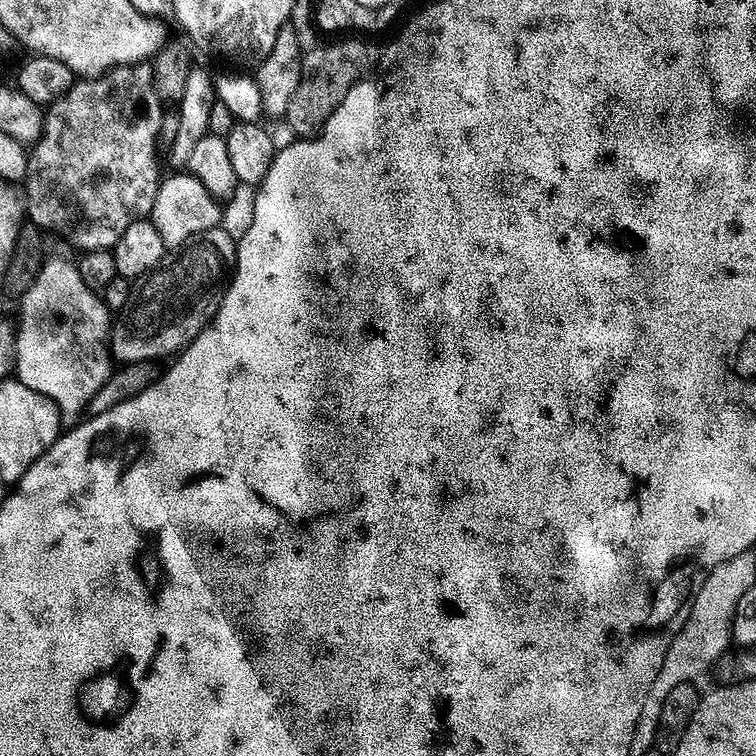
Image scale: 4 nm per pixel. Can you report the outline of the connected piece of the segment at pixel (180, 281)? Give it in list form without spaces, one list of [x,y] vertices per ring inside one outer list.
[[[221,226],[202,230],[194,238],[190,238],[175,254],[169,255],[163,264],[159,264],[155,270],[143,277],[140,289],[135,289],[134,294],[129,295],[128,304],[111,321],[108,346],[113,361],[121,365],[133,364],[150,360],[160,362],[163,356],[175,357],[183,352],[185,346],[198,338],[200,331],[205,328],[216,316],[216,312],[222,306],[222,298],[232,281],[232,274],[236,270],[236,245],[237,237],[231,236]]]

